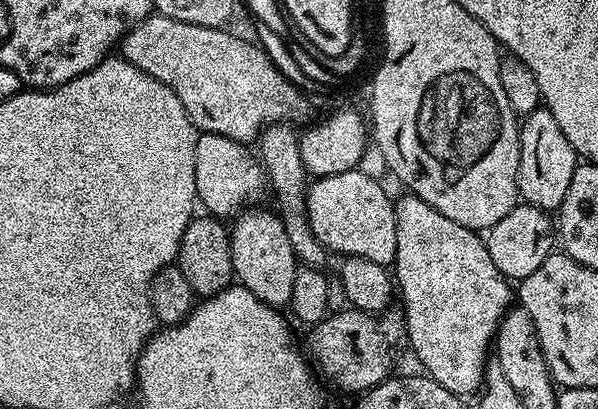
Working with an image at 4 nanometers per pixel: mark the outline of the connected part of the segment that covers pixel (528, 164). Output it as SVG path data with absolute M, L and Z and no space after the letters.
M547 106L534 109L529 116L523 117L520 124L520 161L518 162L519 199L535 208L545 210L559 209L562 198L566 198L566 190L570 186L570 178L574 178L574 170L578 157L574 146L562 134L562 126L554 114L550 114Z

